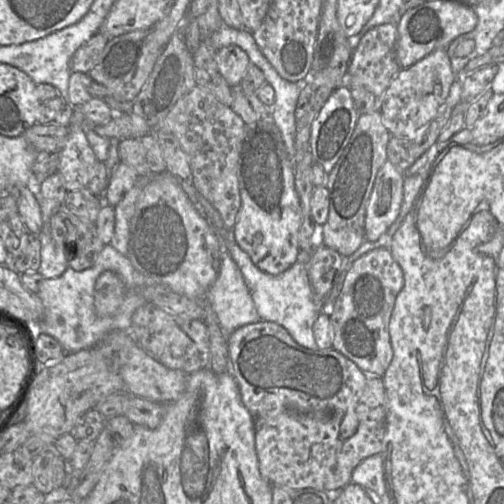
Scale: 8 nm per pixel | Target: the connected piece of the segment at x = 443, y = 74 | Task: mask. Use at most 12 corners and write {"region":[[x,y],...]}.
{"region":[[446,48],[401,69],[378,98],[391,136],[413,138],[456,78]]}

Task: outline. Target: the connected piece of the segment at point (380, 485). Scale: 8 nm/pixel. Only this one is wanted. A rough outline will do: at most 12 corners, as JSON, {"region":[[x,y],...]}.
{"region":[[384,454],[363,459],[351,484],[373,490],[373,499],[392,500]]}

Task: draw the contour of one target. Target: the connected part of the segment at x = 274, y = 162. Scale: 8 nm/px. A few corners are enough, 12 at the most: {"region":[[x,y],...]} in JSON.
{"region":[[272,115],[245,123],[236,243],[260,270],[298,260],[303,214]]}

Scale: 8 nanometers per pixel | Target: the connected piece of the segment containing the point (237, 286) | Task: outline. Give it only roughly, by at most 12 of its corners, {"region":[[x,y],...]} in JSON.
{"region":[[221,252],[206,300],[226,335],[261,320],[243,275]]}

